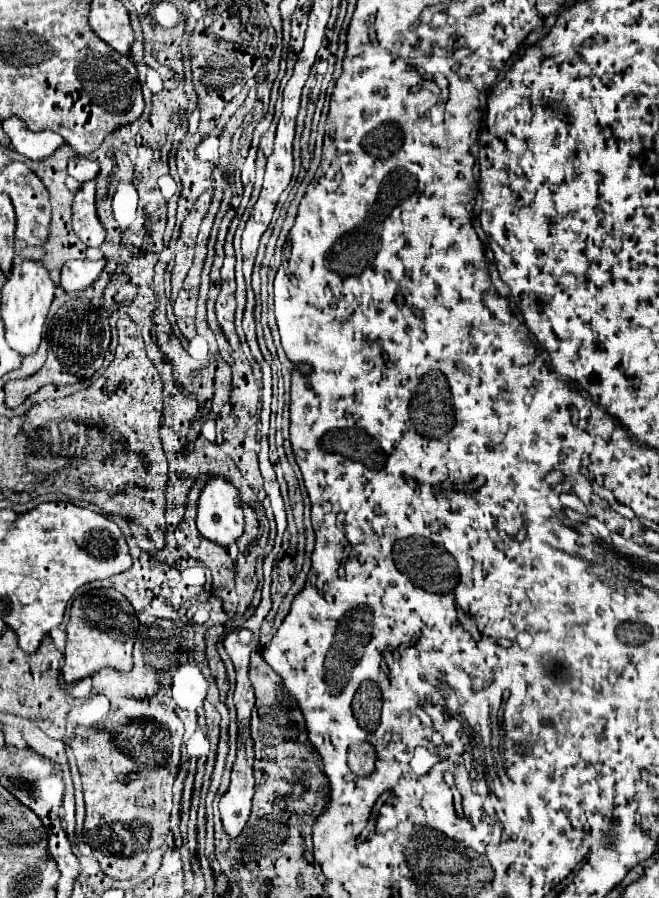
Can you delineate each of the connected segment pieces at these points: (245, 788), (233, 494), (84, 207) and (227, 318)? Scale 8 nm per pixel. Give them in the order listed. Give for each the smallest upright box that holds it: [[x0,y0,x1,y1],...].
[[219,756,253,836],[197,476,243,546],[73,180,105,246],[215,226,239,348]]

